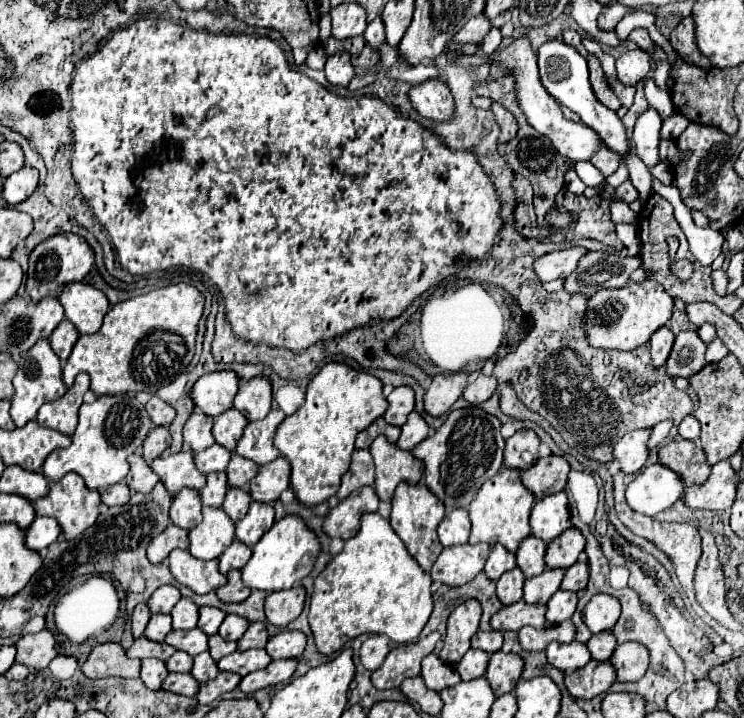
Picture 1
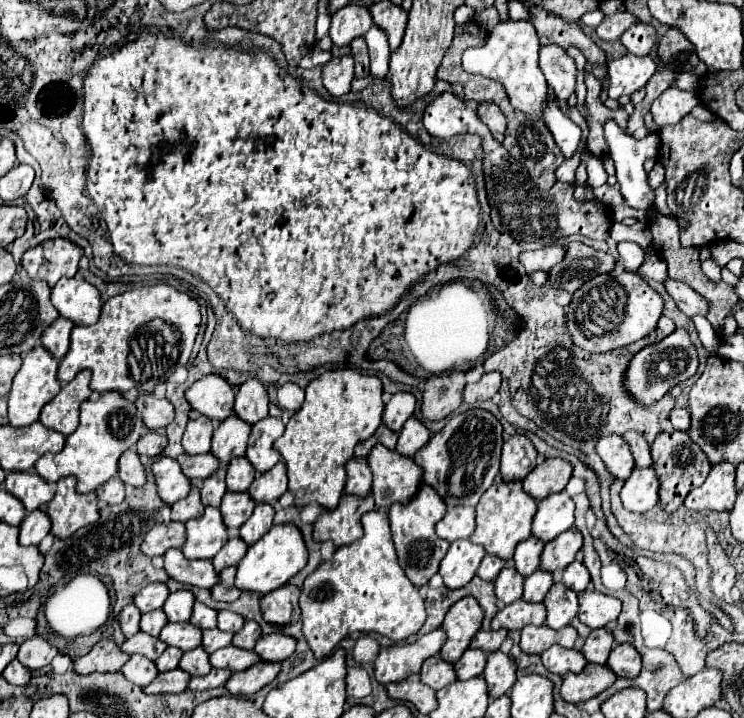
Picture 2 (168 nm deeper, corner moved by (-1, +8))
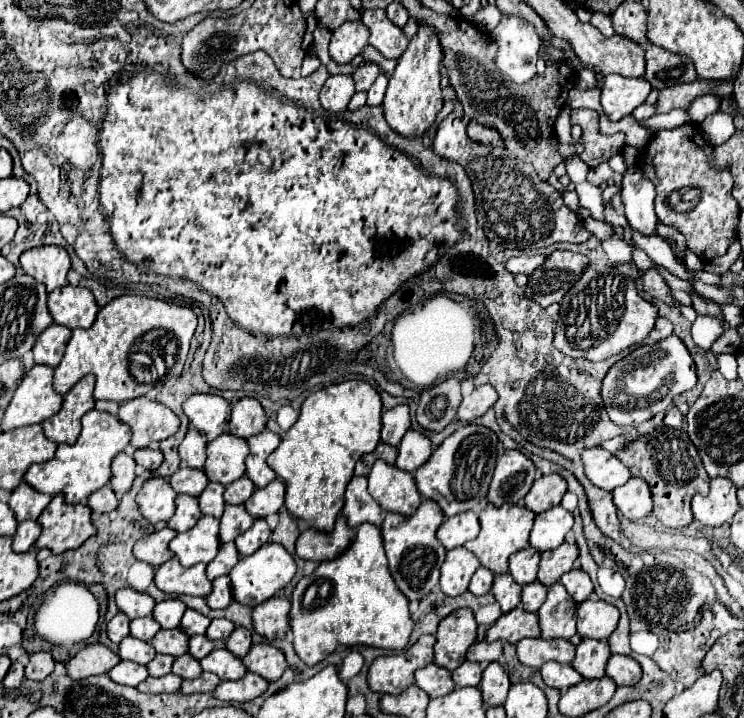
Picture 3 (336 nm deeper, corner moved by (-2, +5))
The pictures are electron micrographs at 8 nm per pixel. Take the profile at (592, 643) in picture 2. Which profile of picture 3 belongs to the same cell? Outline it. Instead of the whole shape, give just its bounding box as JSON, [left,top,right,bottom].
[571,640,611,678]

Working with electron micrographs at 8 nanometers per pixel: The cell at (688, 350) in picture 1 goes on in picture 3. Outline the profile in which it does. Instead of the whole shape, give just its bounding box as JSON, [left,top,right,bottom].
[603,334,697,426]

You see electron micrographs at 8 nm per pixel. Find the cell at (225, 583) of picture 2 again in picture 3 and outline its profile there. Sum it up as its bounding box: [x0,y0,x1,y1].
[207,576,231,608]

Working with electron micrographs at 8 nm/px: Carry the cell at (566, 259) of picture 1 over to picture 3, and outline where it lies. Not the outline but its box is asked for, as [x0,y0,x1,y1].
[505,254,545,274]

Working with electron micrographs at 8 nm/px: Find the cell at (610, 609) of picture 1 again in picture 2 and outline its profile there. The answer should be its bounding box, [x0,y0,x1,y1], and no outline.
[578,591,622,629]

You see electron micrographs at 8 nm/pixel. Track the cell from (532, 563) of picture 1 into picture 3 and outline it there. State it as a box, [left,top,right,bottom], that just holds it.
[509,548,539,586]

